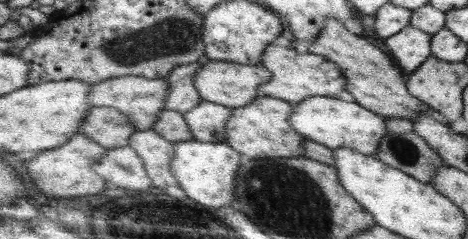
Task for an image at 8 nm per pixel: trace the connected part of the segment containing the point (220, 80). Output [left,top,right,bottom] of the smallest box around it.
[197,58,273,108]

